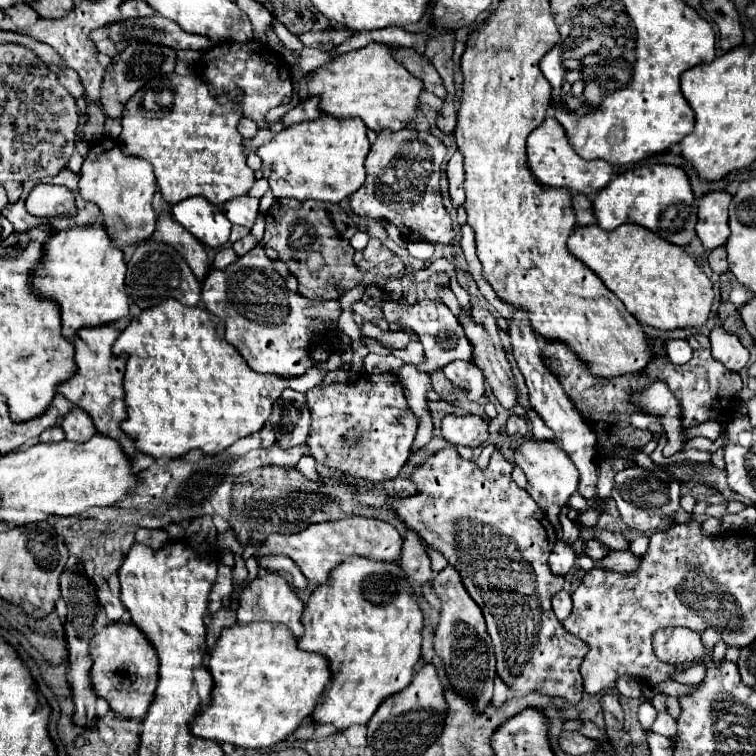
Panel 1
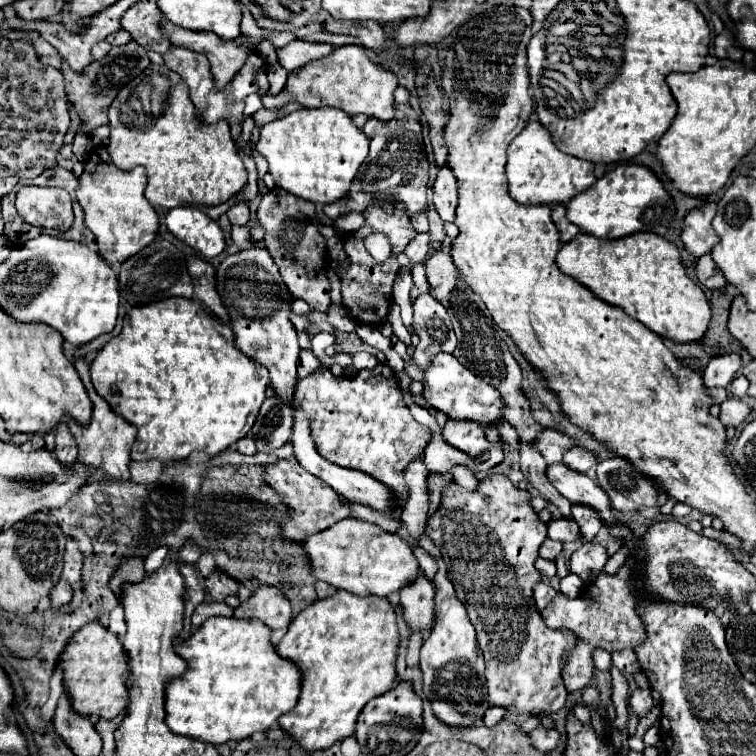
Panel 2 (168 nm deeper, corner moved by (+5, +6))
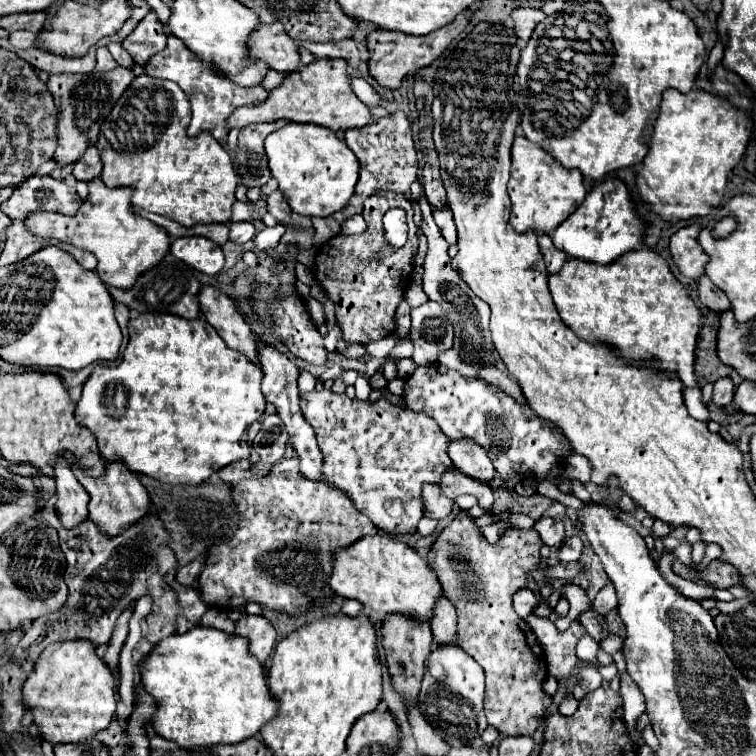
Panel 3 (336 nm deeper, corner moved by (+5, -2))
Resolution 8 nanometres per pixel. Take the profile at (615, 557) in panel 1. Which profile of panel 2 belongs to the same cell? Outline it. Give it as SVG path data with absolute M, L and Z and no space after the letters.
M583 543L569 559L569 571L579 575L581 581L587 585L607 563L607 551L605 547L597 543Z

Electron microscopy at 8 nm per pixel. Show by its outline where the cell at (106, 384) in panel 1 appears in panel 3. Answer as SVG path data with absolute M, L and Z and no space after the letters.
M105 461L105 471L101 477L91 477L89 471L85 471L79 465L73 465L71 471L79 479L79 483L87 489L91 501L89 501L89 515L107 531L107 535L115 535L115 531L123 531L127 523L135 523L135 519L141 519L149 511L149 495L147 489L139 483L137 475L131 473L123 461Z

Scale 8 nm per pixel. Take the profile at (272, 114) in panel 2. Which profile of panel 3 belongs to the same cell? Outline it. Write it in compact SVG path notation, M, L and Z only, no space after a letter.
M287 119L273 121L273 123L253 123L253 125L247 125L243 133L239 135L237 163L241 169L237 169L237 173L243 177L243 183L249 189L263 187L269 181L271 173L267 167L265 151L263 151L263 139L287 123L289 123Z

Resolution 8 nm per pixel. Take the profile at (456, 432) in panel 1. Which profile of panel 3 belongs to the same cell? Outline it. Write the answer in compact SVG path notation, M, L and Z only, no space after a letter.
M457 439L449 441L449 457L459 471L469 477L489 481L495 477L495 467L487 457L487 451L479 447L473 439Z

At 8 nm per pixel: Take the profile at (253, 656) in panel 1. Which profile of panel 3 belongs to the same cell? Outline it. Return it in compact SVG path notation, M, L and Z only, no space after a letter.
M193 627L193 629L189 629L183 635L173 635L171 639L163 639L163 643L157 643L155 649L151 651L151 655L139 665L139 671L141 671L141 683L143 683L145 691L149 691L155 697L155 701L159 703L159 715L155 715L155 733L165 737L165 739L175 741L179 747L185 747L185 749L193 749L193 747L209 749L213 745L235 745L235 743L241 743L241 741L245 741L249 737L255 737L261 731L261 727L265 723L269 723L271 719L275 719L275 715L279 713L279 701L269 691L263 665L249 651L249 641L245 637L235 635L235 633L229 635L229 633L213 629L213 627Z

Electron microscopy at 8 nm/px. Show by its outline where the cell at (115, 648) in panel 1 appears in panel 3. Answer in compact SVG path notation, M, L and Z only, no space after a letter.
M87 639L49 645L39 655L33 673L23 685L23 701L39 725L39 735L51 743L81 743L93 739L95 733L107 729L113 721L117 681L111 667L97 657L95 649Z

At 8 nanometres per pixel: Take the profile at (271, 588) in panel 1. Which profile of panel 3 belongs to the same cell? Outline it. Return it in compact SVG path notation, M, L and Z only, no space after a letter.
M243 613L241 619L235 623L235 635L247 637L251 641L251 653L261 663L267 661L267 657L271 655L275 641L277 641L277 631L275 631L273 623L263 615Z

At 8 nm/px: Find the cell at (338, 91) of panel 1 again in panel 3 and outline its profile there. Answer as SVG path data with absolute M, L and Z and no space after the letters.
M319 59L309 65L303 65L299 71L287 75L285 81L269 93L267 101L239 107L239 111L235 111L235 115L231 115L227 123L229 129L277 119L289 119L295 123L315 123L333 131L365 127L373 123L369 107L361 99L357 99L351 89L351 77L347 73L347 67L349 63L345 59Z

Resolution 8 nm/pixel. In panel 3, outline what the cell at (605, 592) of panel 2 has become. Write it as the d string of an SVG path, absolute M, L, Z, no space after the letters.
M529 615L525 621L531 625L535 637L539 639L539 643L545 651L545 661L547 661L549 673L555 679L571 677L573 669L579 665L575 647L579 643L579 639L587 633L585 627L579 621L571 621L569 629L559 631L549 617L537 617L537 615Z

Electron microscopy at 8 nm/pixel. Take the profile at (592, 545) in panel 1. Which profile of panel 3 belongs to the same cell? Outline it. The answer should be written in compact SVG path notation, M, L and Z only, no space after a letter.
M541 517L535 523L535 531L541 535L545 545L549 547L561 547L565 541L565 527L561 521L551 519L551 517Z

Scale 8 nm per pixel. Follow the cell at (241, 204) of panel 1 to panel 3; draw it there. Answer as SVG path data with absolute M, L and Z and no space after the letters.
M247 221L231 223L231 225L229 225L229 229L231 229L229 239L231 239L231 241L235 241L235 243L247 243L247 241L249 241L249 239L253 239L253 237L255 237L255 233L257 233L255 225L253 225L253 223L247 223Z

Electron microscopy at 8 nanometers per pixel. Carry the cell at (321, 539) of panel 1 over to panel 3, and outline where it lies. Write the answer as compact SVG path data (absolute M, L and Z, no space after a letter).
M361 537L349 547L333 553L333 575L329 589L345 599L357 599L367 609L381 613L405 613L415 619L431 619L433 603L441 595L439 581L417 551L393 537Z

